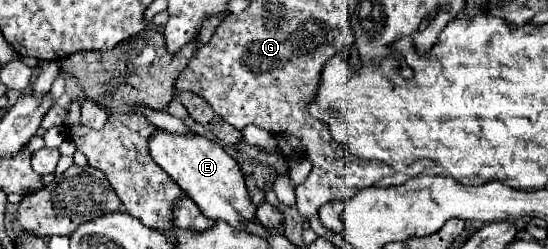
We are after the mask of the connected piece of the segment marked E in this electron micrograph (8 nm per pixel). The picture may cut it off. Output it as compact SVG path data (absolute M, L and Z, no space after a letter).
M157 130L149 136L147 146L157 166L179 184L179 188L201 208L207 218L227 220L239 230L245 230L243 222L253 220L255 206L249 202L243 174L221 144L199 134L171 134L167 130Z

